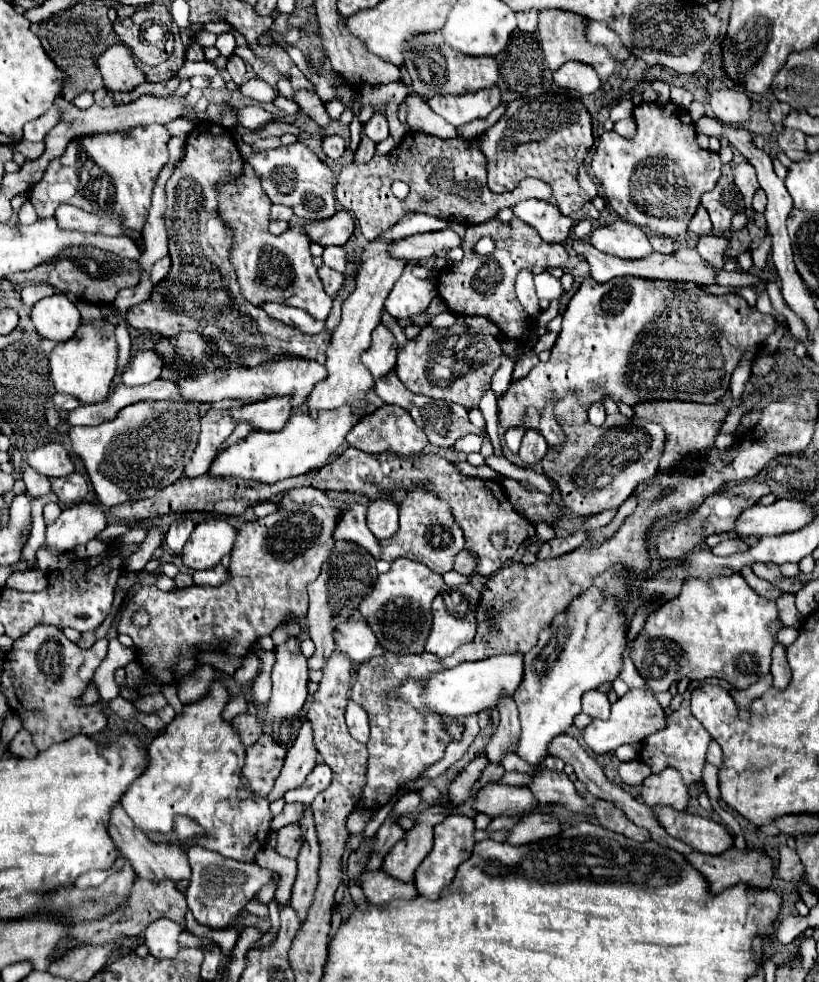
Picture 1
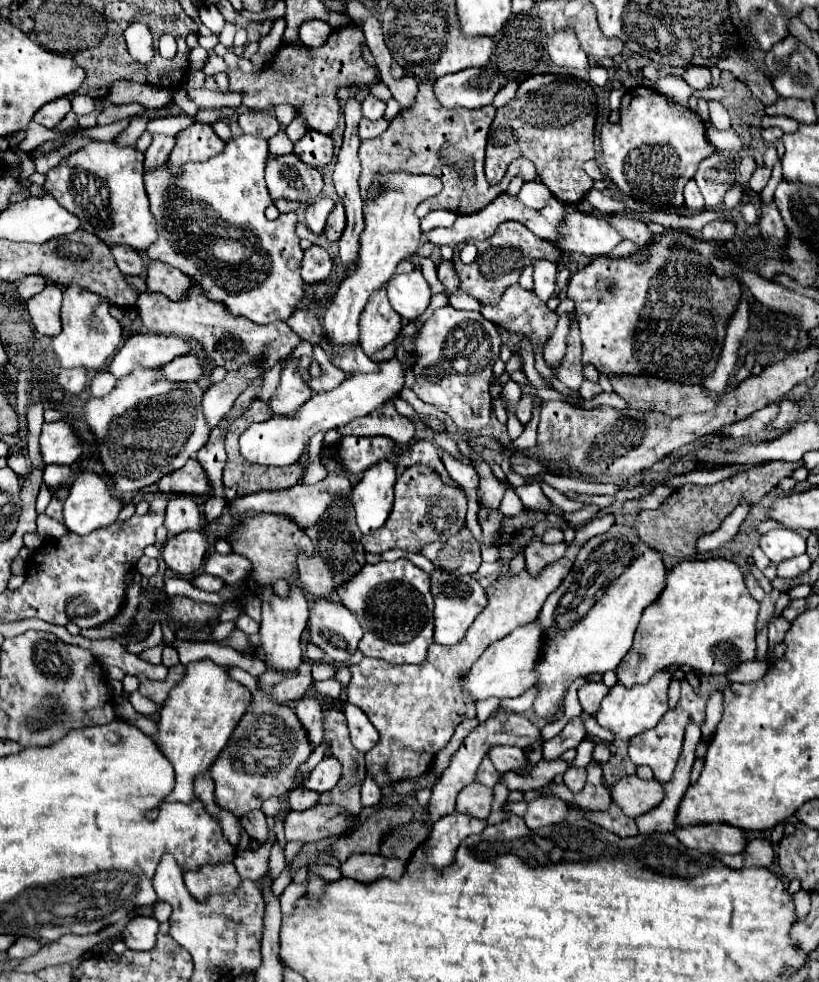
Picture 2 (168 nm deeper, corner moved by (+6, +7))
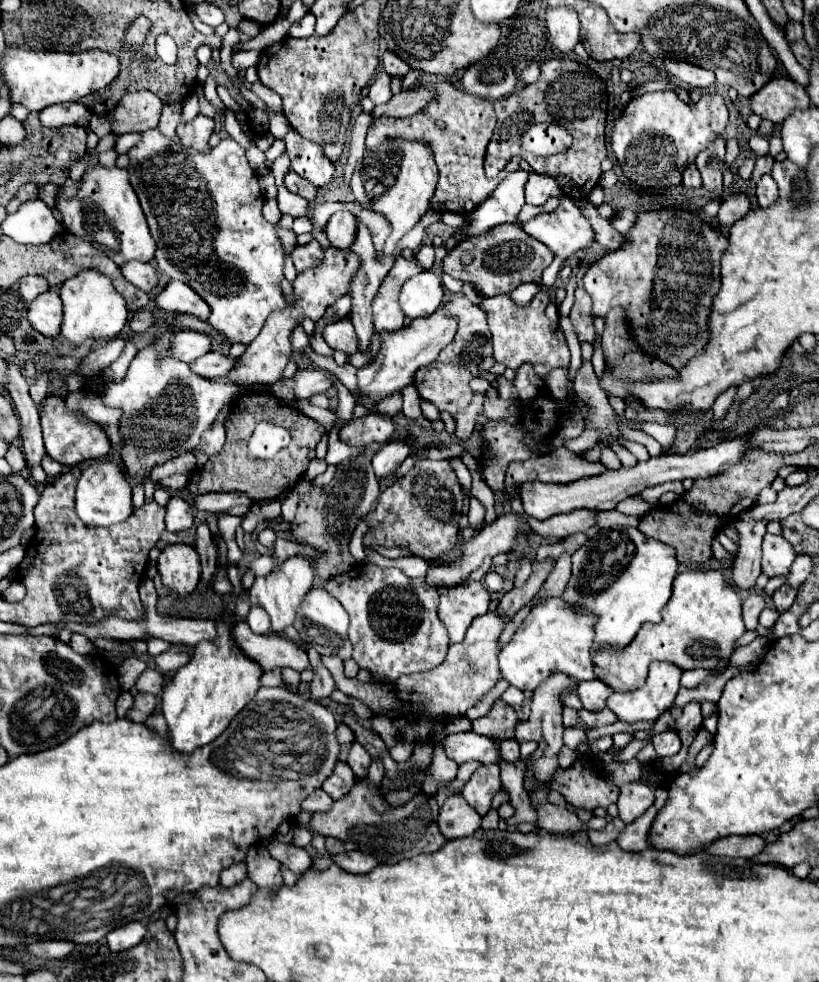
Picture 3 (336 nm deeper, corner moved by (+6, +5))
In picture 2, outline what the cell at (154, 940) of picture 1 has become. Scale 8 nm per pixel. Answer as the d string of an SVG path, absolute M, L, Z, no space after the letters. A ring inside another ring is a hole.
M140 916L140 918L132 918L132 922L128 922L122 938L130 950L148 952L156 946L156 936L158 936L159 930L160 923L155 918Z

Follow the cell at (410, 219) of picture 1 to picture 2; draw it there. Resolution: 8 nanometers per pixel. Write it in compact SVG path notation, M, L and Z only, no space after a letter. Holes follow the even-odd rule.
M434 210L430 212L424 220L422 220L422 230L432 230L432 228L438 228L438 226L452 226L456 222L456 214L450 212L450 210Z

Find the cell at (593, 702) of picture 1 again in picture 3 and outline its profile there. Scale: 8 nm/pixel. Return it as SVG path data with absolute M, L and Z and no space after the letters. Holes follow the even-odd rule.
M588 680L588 682L578 682L578 698L582 700L584 708L590 710L590 712L598 712L606 706L606 700L608 696L612 694L614 690L600 682L600 680Z

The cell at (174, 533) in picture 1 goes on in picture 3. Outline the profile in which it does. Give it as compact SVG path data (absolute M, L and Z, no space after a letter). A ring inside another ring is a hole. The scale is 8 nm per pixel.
M170 496L166 504L166 530L184 532L192 528L192 522L194 522L194 508L186 500L178 496Z

